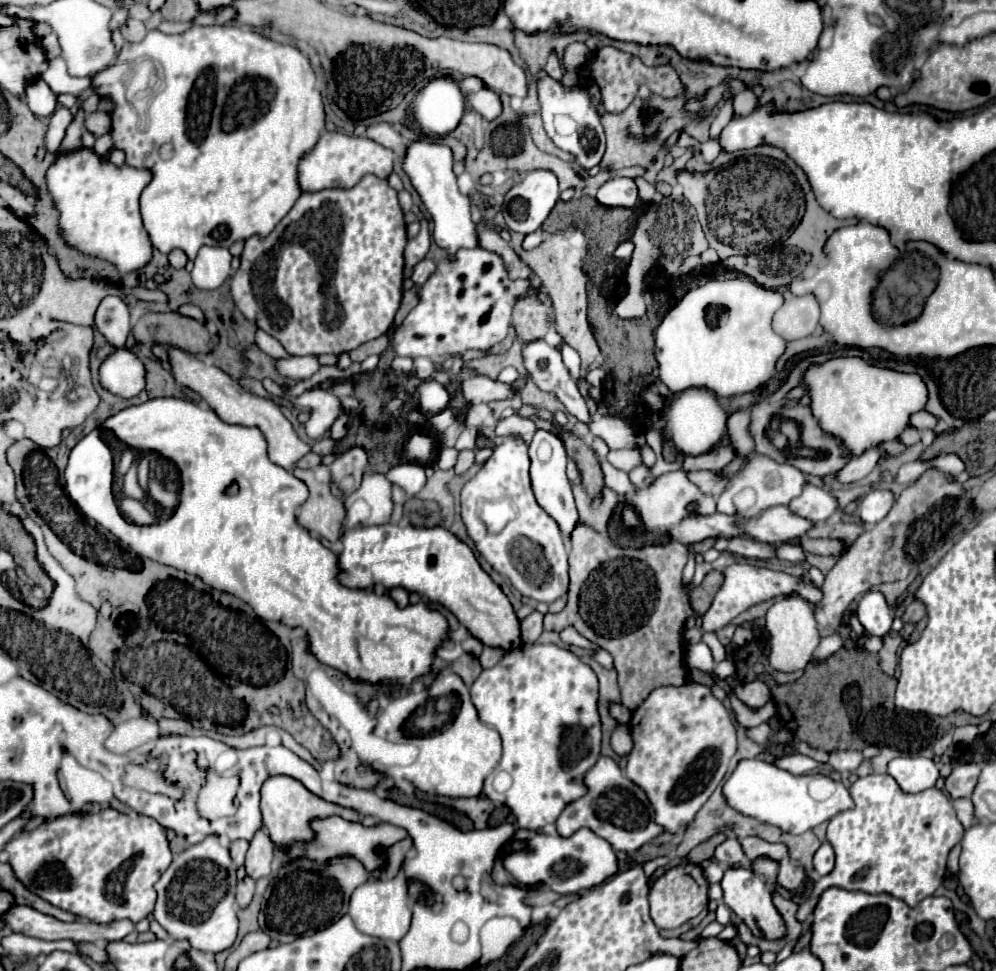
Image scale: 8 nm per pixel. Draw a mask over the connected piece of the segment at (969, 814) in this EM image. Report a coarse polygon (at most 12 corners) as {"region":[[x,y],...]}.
{"region":[[952,799],[958,819],[966,829],[976,823],[970,799]]}

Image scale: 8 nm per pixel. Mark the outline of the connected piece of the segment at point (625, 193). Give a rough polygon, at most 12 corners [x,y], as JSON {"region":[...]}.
{"region":[[612,177],[596,199],[606,207],[636,207],[630,177]]}

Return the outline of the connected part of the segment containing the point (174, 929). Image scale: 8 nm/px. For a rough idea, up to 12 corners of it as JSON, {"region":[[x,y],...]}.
{"region":[[216,835],[156,883],[172,939],[220,953],[236,939],[236,865]]}

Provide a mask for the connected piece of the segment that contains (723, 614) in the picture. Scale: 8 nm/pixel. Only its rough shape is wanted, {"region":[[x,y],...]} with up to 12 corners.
{"region":[[732,563],[702,617],[718,631],[738,613],[778,595],[818,603],[808,579]]}

